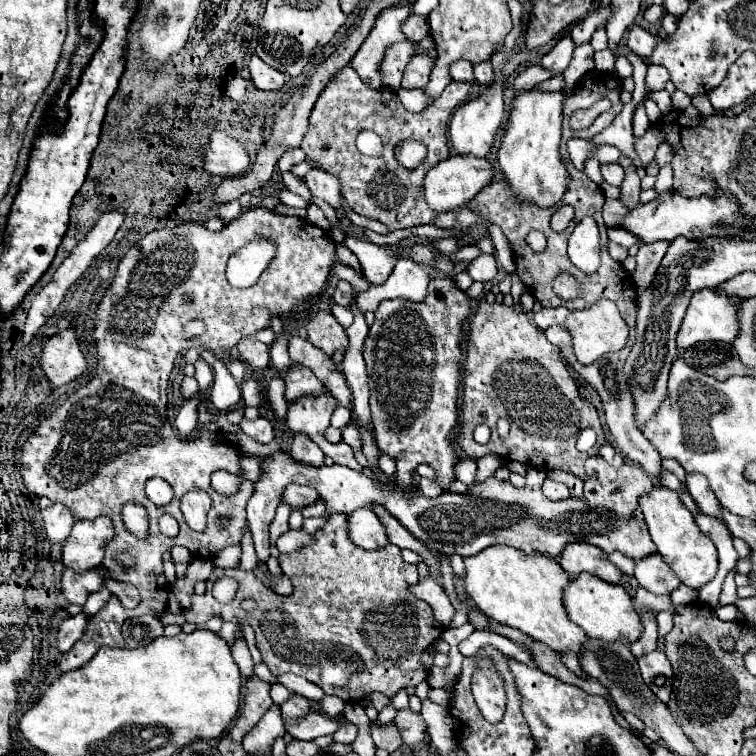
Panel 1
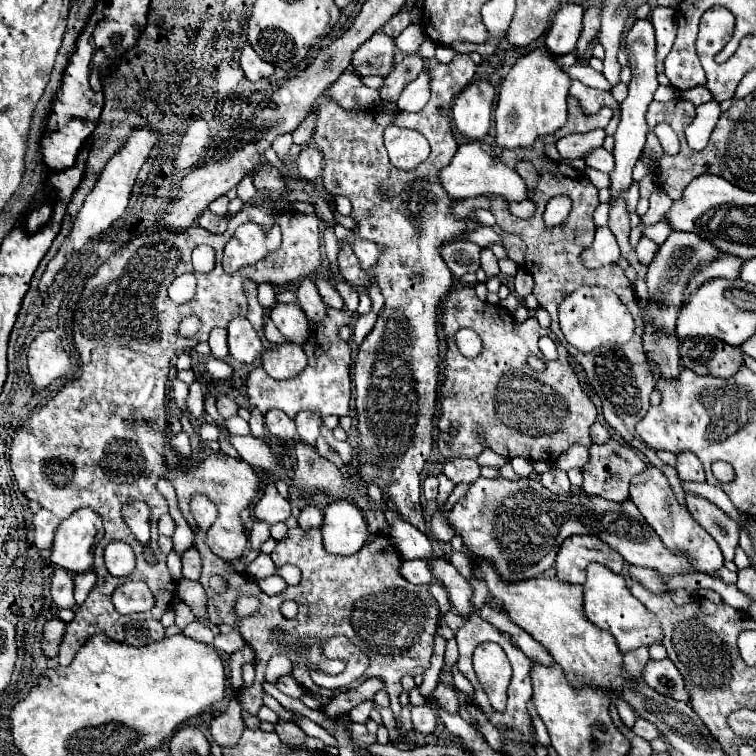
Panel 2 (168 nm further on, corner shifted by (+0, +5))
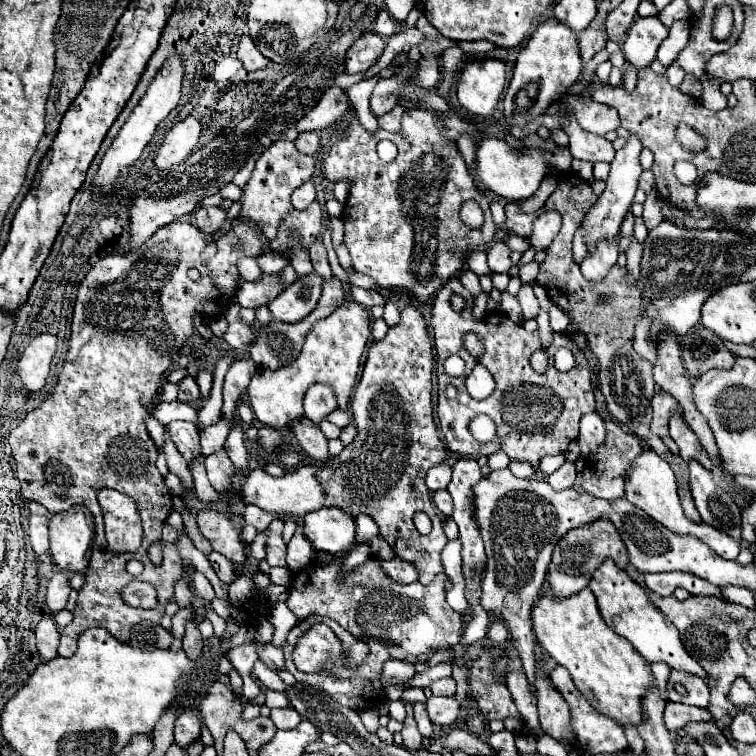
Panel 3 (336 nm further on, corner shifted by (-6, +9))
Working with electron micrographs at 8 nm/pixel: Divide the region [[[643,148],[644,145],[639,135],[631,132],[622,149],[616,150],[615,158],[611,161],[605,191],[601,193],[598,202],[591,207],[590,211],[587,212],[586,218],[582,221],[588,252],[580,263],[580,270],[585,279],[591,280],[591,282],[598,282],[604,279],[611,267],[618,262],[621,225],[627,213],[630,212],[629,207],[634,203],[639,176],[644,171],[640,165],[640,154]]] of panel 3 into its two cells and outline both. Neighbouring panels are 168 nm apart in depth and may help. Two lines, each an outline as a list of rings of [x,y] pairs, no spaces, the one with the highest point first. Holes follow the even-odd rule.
[[[631,132],[622,149],[616,150],[615,158],[610,164],[611,168],[608,174],[609,178],[606,180],[605,191],[601,193],[598,202],[591,207],[590,211],[587,212],[586,218],[582,221],[588,252],[591,252],[596,242],[604,239],[604,237],[618,236],[620,234],[621,225],[627,213],[630,212],[629,207],[634,203],[639,176],[644,171],[640,165],[640,154],[643,148],[644,145],[639,135]]]
[[[620,236],[604,237],[599,242],[596,242],[591,252],[580,263],[580,270],[585,279],[591,282],[598,282],[604,279],[608,271],[613,265],[617,264],[619,254]]]

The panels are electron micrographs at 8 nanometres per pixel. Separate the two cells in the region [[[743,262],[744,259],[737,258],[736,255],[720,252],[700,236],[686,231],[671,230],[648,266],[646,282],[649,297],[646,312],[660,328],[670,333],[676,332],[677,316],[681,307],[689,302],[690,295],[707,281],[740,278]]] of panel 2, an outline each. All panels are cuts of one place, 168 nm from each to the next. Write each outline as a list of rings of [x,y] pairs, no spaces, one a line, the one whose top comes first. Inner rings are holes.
[[[670,231],[667,240],[659,246],[657,254],[649,264],[646,276],[649,294],[646,312],[656,325],[670,333],[676,332],[685,286],[701,266],[712,263],[717,255],[720,255],[719,249],[700,236],[686,231]]]
[[[720,252],[720,255],[717,255],[712,263],[701,266],[700,270],[689,280],[685,286],[685,291],[683,291],[682,306],[685,306],[689,302],[690,295],[707,281],[719,278],[730,280],[740,278],[743,262],[744,259],[737,258],[736,255]]]

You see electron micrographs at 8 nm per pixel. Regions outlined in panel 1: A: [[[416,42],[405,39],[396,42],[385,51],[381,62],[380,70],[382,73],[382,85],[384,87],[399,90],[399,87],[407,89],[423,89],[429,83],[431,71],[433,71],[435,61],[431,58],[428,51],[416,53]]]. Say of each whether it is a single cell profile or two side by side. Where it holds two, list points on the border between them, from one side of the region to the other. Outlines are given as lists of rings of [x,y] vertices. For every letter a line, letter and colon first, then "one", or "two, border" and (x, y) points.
A: two, border (415, 52), (404, 68), (401, 76), (401, 86)

